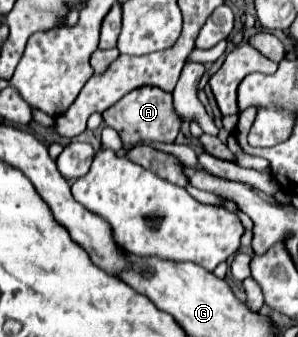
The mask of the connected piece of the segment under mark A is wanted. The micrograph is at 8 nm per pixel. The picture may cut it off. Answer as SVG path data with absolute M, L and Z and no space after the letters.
M143 86L129 94L125 94L117 104L107 108L103 112L103 120L107 126L117 130L123 144L137 144L141 140L157 140L157 142L175 142L183 120L179 120L179 114L173 108L171 94L155 88L155 86Z

